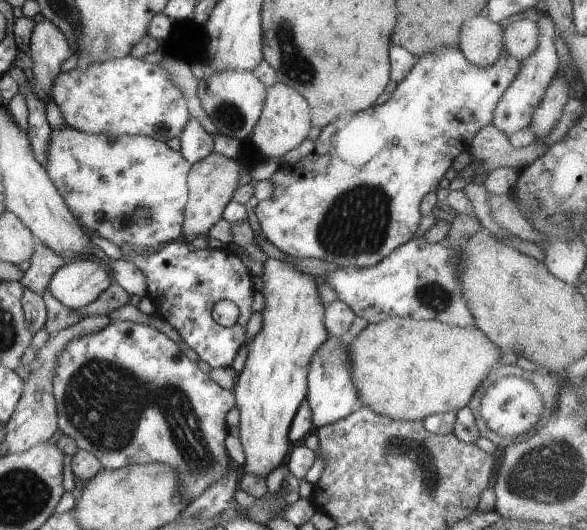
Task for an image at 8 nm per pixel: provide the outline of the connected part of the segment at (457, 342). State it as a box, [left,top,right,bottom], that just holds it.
[347,317,503,421]

